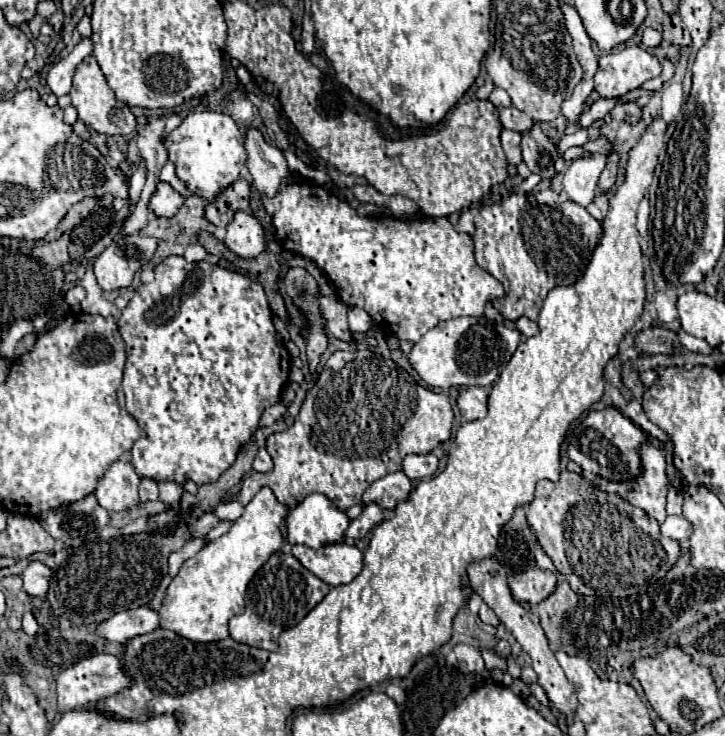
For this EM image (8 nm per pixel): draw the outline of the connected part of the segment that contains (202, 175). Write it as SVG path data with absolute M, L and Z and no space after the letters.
M213 110L191 112L165 138L169 158L177 166L177 176L187 184L187 188L193 194L207 200L217 196L223 188L227 188L239 178L239 172L245 166L245 158L247 158L243 144L245 144L245 134L237 128L235 120L227 114L219 114Z

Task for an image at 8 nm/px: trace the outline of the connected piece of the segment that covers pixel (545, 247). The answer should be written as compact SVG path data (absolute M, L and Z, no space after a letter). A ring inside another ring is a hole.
M551 188L537 194L511 194L503 202L465 210L455 228L473 236L477 264L503 284L505 298L495 300L493 306L513 322L521 316L537 320L549 290L575 284L589 266L599 234L603 234L601 222L583 206L571 200L561 202ZM535 270L545 278L535 278Z

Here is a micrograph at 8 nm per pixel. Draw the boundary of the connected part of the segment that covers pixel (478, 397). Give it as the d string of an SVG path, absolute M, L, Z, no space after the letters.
M479 386L465 388L465 390L459 392L457 406L459 406L463 418L469 420L469 422L485 418L487 416L487 394Z

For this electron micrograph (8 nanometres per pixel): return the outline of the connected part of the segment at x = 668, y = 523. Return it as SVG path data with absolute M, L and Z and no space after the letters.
M667 516L667 520L661 524L661 534L685 542L691 536L691 522L687 522L683 516Z

